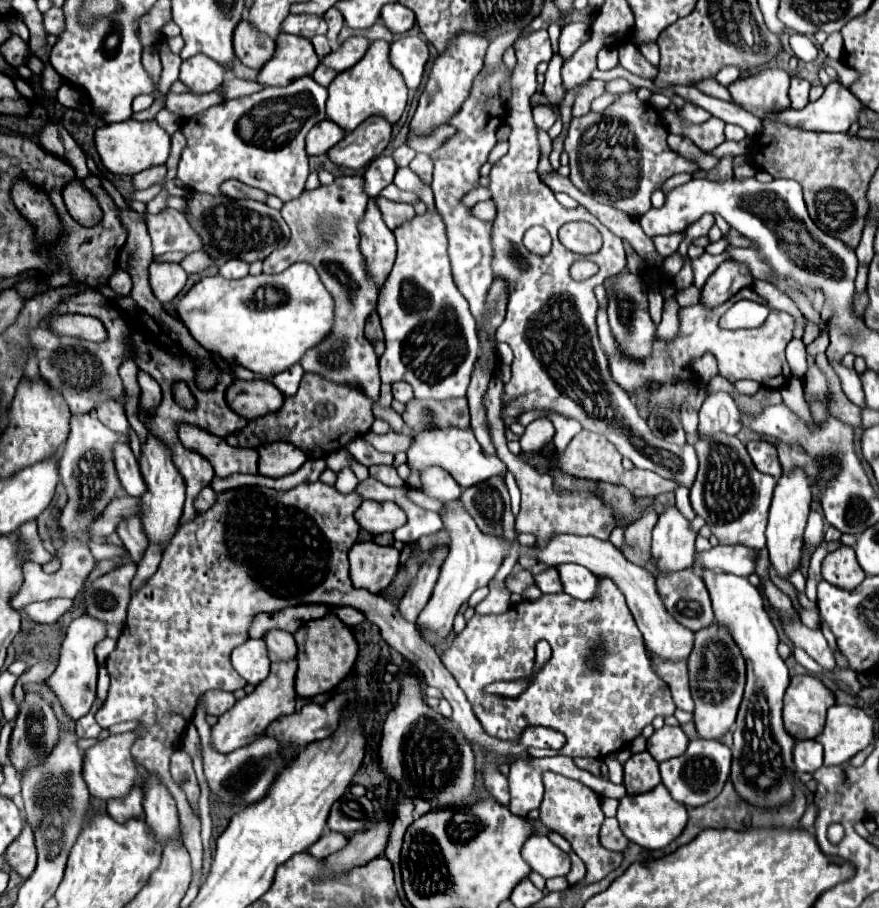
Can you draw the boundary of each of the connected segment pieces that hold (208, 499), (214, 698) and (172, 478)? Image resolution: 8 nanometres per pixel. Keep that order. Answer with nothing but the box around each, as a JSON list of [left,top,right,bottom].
[[194,486,216,512],[202,690,236,716],[140,436,186,544]]

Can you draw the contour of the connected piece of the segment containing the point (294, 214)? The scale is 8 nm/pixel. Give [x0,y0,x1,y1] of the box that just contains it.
[264,176,404,434]

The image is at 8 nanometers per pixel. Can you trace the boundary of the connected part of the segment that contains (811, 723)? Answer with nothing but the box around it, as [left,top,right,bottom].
[782,674,834,738]

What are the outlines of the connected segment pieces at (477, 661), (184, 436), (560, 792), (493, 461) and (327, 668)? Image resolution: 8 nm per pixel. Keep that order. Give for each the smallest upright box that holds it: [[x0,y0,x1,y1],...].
[[442,578,676,758],[178,424,258,476],[540,772,622,884],[406,428,508,490],[294,614,358,698]]

